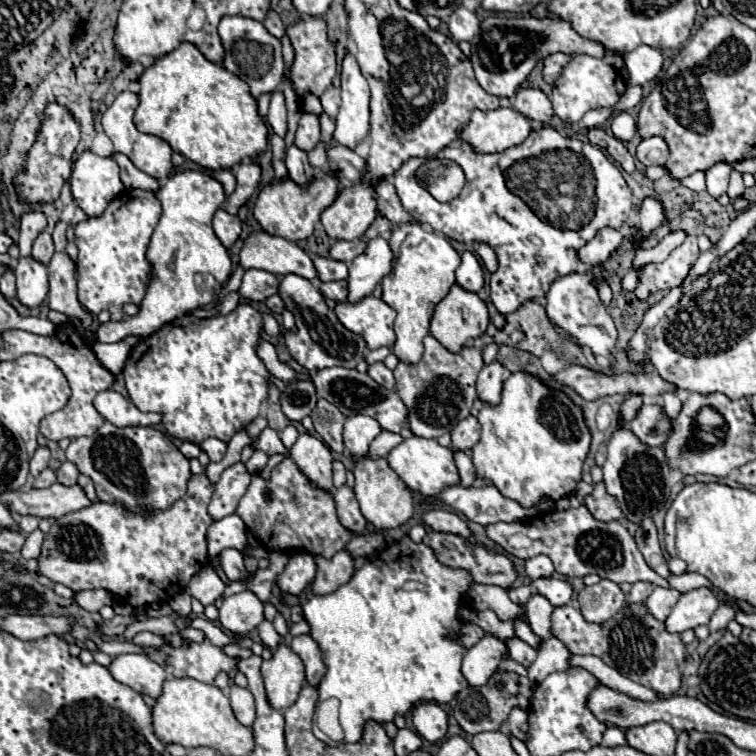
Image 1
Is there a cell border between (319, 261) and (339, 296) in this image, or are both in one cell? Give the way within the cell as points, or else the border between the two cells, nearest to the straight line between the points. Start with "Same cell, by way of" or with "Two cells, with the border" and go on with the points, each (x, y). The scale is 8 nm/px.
Two cells, with the border (318, 282), (324, 283), (338, 280), (347, 280)

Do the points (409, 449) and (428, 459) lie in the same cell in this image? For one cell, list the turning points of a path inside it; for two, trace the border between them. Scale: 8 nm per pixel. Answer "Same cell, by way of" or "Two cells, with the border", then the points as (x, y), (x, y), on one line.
Same cell, by way of (419, 456)

